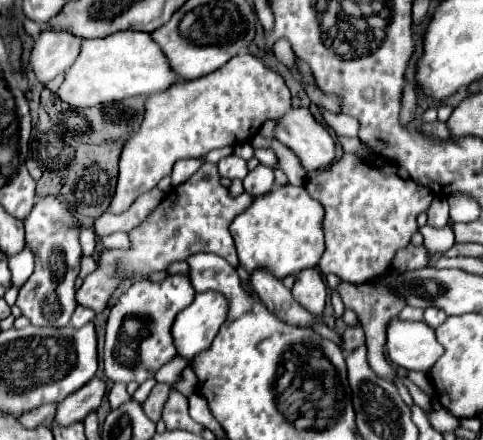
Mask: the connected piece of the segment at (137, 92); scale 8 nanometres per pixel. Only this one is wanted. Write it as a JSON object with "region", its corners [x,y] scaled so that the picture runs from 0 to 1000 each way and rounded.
{"region":[[[240,73],[219,86],[170,95],[170,118],[137,164],[137,182],[124,195],[120,218],[145,241],[199,241],[265,218],[311,218],[340,209],[340,200],[364,186],[377,186],[377,173],[352,155],[335,109],[306,73]]]}

